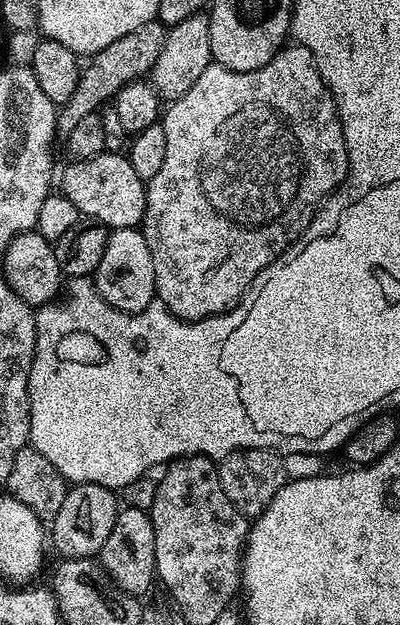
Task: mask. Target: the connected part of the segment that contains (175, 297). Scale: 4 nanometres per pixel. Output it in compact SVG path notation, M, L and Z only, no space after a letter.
M297 44L283 45L268 65L252 72L236 72L217 64L204 68L204 72L200 72L196 79L196 84L192 84L192 88L188 88L184 96L165 107L160 124L164 128L164 136L168 139L168 149L164 152L164 165L161 166L160 172L156 172L156 176L146 182L146 211L142 217L140 231L152 256L157 301L163 302L183 322L199 322L201 318L225 314L227 310L241 303L242 297L254 283L254 278L286 251L292 236L301 234L310 225L322 203L338 189L346 178L350 161L346 155L342 122L338 119L338 109L330 89L326 87L326 82L316 68L312 52Z

